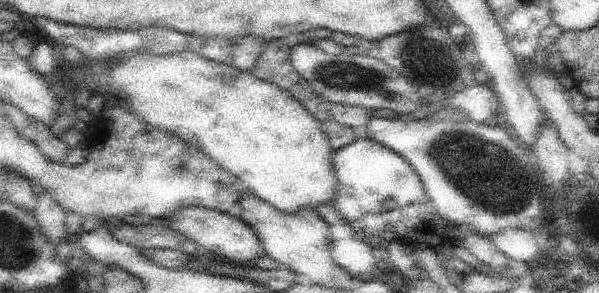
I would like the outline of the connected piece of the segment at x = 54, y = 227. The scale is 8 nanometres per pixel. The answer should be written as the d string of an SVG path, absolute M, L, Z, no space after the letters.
M49 191L41 193L41 197L37 197L37 205L33 209L37 221L41 223L47 239L55 245L59 245L61 241L69 239L67 235L67 227L65 227L65 211L57 205L57 201L51 197Z

